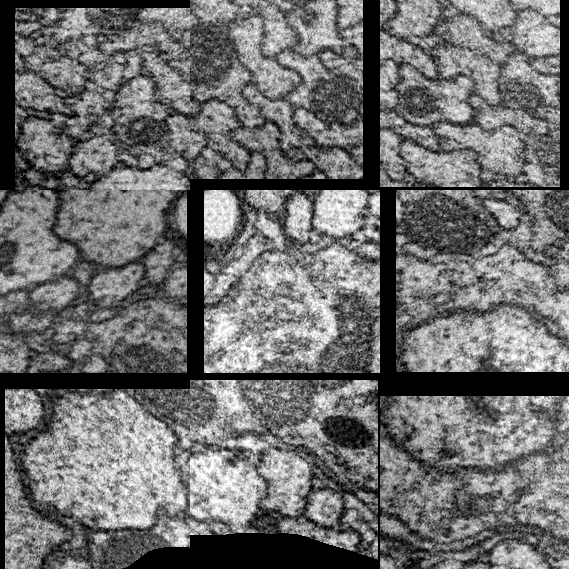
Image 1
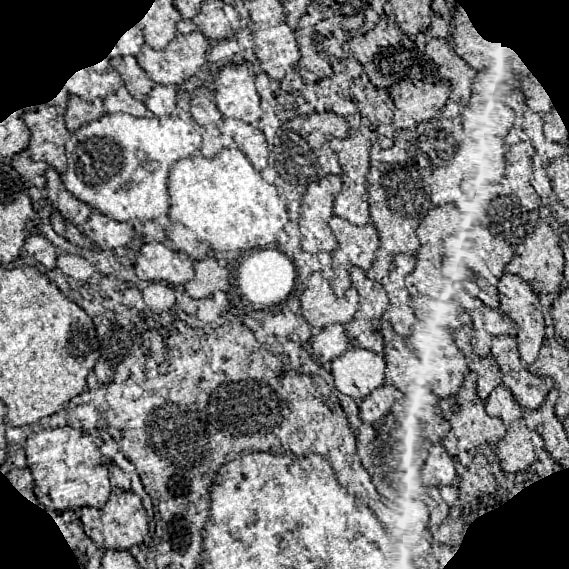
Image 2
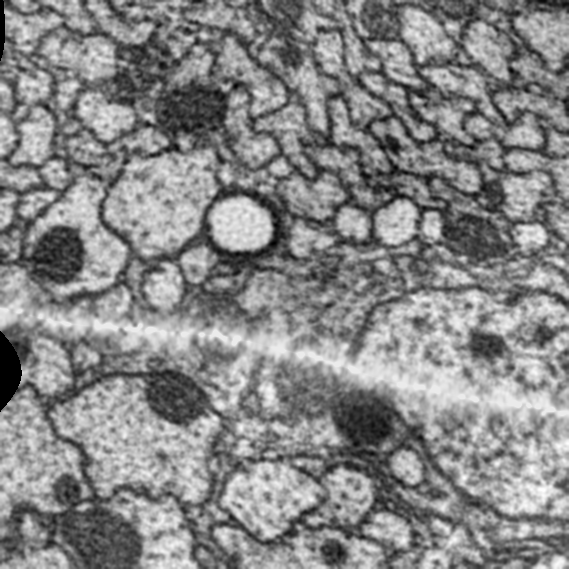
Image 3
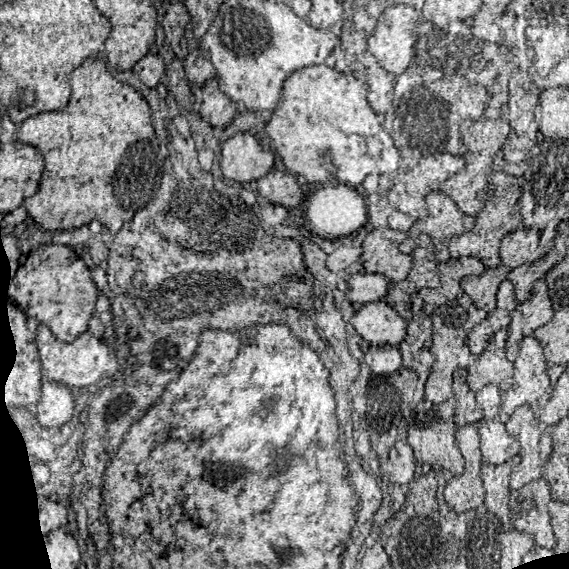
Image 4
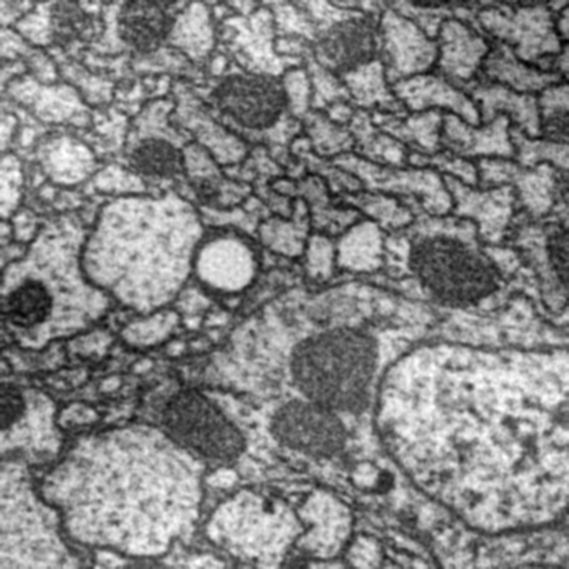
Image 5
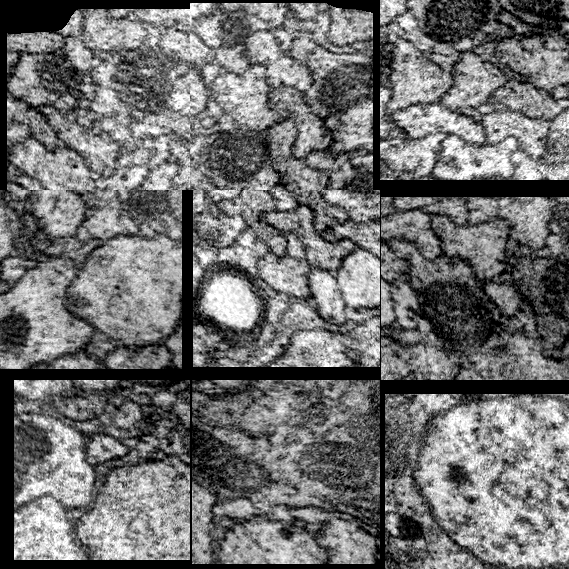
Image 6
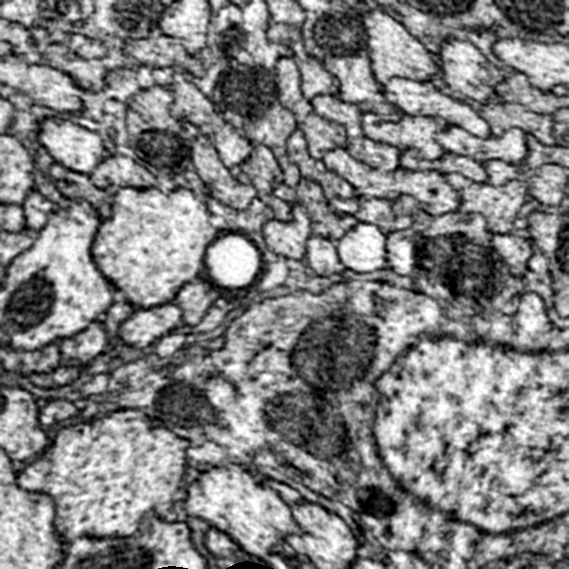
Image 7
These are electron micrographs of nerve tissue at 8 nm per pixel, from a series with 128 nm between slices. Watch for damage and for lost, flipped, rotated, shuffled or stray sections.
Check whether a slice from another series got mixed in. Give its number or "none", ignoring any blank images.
none

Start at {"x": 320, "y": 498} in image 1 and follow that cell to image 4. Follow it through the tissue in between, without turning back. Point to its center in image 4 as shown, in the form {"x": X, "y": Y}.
{"x": 53, "y": 408}

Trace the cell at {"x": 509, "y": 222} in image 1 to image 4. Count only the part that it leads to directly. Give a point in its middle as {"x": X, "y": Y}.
{"x": 400, "y": 464}

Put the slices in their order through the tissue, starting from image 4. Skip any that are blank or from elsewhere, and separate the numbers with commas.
4, 3, 2, 7, 5, 6, 1

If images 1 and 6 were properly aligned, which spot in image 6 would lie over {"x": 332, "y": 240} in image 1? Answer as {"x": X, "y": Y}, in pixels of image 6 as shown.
{"x": 369, "y": 316}

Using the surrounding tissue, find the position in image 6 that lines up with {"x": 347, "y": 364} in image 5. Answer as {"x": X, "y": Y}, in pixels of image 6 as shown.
{"x": 375, "y": 405}

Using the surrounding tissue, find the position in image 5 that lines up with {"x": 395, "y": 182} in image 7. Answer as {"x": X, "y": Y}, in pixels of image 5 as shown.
{"x": 401, "y": 178}

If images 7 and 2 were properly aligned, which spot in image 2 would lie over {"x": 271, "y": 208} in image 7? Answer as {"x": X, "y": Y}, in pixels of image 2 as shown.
{"x": 332, "y": 273}

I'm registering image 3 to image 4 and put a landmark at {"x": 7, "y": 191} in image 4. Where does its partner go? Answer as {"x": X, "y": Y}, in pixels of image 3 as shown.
{"x": 157, "y": 523}

